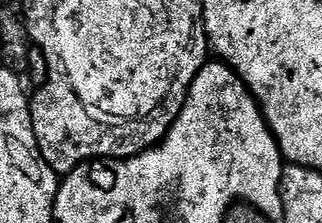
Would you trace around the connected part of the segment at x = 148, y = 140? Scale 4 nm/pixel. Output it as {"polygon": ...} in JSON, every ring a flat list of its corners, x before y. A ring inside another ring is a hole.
{"polygon":[[203,32,192,34,192,43,186,54,186,60,180,66,178,84,170,87,166,99,148,117,129,120,120,129,118,137,117,124,109,123,99,116,93,115,88,106,83,105,73,91,71,83,66,79,49,79,39,86,30,97,32,106,32,130,38,139,38,147,42,151,42,159,58,175,67,175,86,161,97,159,123,160,144,153,163,141,170,127,178,119,184,106,185,91,192,86,192,80,198,71,209,60,210,46],[100,120,100,121,99,121],[108,124,108,125,107,125]]}

